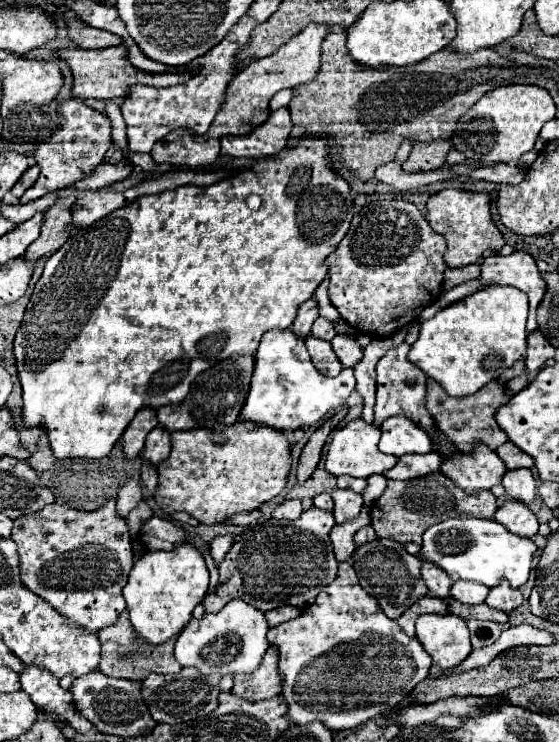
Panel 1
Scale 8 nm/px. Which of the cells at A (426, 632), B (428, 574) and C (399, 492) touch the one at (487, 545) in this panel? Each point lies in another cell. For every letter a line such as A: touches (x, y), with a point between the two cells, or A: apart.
A: apart
B: touches (437, 565)
C: touches (453, 517)

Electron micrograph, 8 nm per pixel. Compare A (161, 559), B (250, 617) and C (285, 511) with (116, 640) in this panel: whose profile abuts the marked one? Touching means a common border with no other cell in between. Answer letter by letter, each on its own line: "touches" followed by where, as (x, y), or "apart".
A: touches (144, 638)
B: touches (173, 652)
C: apart

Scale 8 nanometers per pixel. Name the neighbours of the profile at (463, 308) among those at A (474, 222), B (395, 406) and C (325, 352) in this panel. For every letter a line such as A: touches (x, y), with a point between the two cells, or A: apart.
A: apart
B: touches (414, 363)
C: apart

